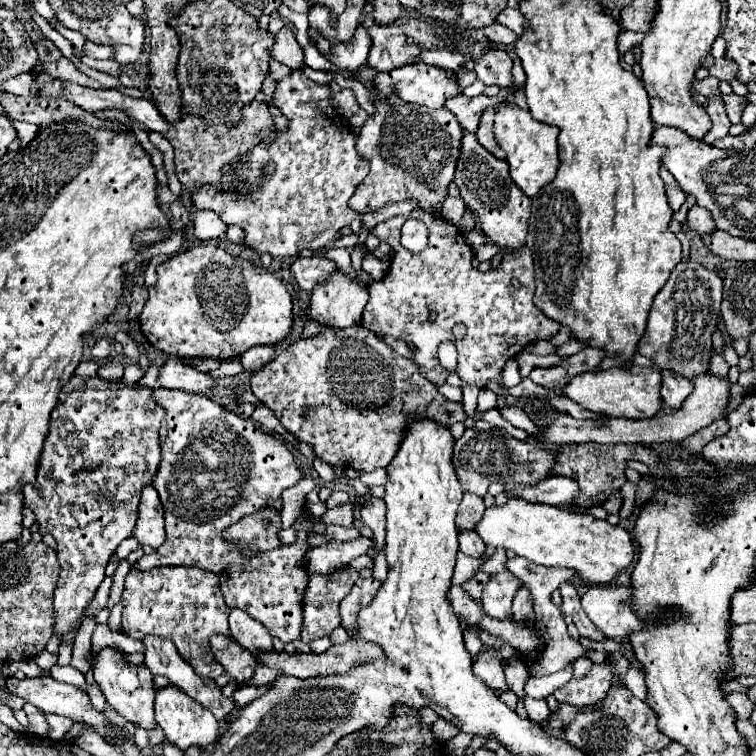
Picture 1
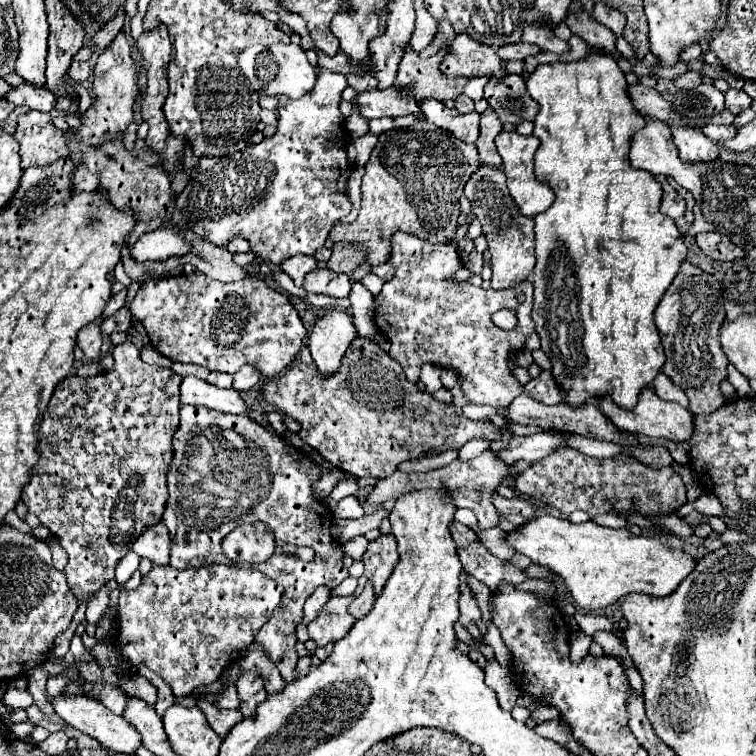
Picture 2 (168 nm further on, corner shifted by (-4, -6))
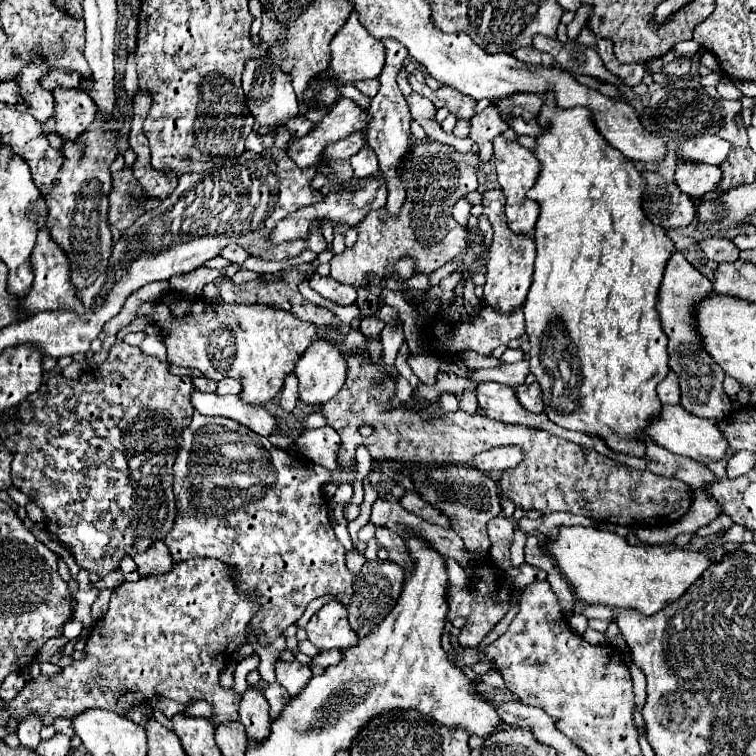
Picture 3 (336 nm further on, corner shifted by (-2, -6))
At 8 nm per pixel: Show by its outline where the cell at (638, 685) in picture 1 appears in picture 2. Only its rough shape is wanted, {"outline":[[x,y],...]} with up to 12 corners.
{"outline":[[610,631],[594,633],[604,653],[614,655],[624,669],[632,669],[624,643]]}

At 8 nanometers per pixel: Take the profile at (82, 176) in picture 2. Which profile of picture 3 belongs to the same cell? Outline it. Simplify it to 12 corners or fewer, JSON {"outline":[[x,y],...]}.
{"outline":[[120,119],[64,143],[44,195],[76,289],[108,265]]}

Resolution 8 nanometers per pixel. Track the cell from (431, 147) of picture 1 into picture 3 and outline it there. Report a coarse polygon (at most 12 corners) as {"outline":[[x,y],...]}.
{"outline":[[416,143],[398,219],[370,211],[330,277],[368,287],[414,259],[430,275],[468,231],[452,207],[478,189],[478,153]]}

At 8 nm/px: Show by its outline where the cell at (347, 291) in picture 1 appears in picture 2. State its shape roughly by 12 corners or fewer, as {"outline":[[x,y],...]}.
{"outline":[[328,311],[308,335],[322,375],[338,371],[358,331],[348,311]]}

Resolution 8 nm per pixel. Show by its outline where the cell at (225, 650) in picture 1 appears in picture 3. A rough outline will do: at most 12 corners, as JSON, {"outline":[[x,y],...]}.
{"outline":[[248,689],[240,703],[240,723],[250,743],[268,737],[268,701]]}

